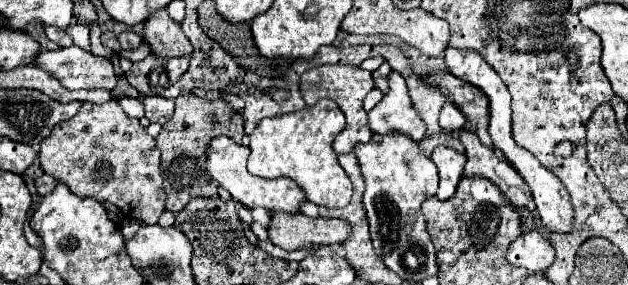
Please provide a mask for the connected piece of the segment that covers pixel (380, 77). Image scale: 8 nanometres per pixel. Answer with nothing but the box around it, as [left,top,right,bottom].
[372,61,392,93]

